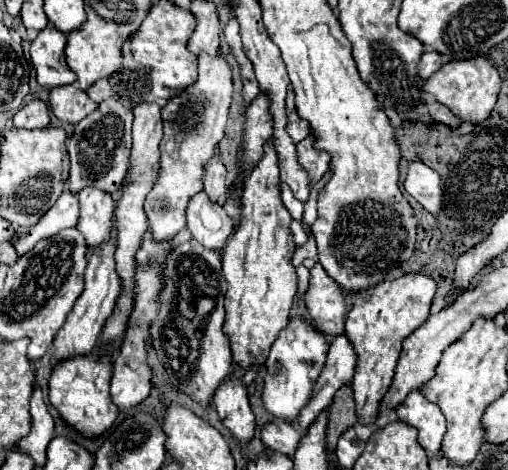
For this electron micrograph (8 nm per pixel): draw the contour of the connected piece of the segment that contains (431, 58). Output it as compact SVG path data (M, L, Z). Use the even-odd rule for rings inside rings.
M426 51L420 59L420 77L428 79L432 73L436 73L442 67L442 55L438 51Z

